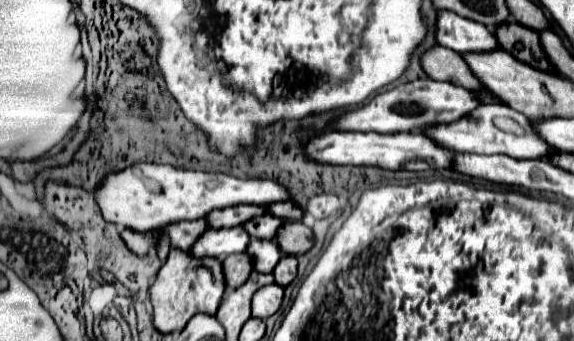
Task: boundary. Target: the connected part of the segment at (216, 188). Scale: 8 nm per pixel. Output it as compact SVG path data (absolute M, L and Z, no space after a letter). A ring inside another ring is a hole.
M137 163L119 173L109 173L103 185L95 193L97 205L107 217L107 221L119 225L119 229L131 229L135 233L159 233L155 251L161 261L167 259L171 245L165 229L179 221L195 221L207 217L213 209L225 209L231 205L273 205L277 201L289 201L289 191L267 179L237 179L223 173L203 173L203 171L185 171L171 165L155 163Z

